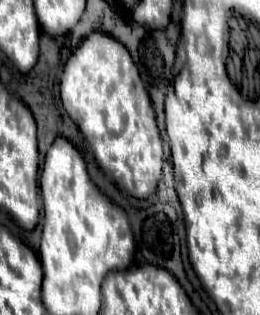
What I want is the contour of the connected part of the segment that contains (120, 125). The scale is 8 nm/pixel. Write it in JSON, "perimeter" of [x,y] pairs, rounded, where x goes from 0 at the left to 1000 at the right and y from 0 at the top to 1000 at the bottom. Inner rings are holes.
{"perimeter":[[[365,98],[350,105],[258,187],[242,238],[235,238],[235,327],[281,390],[304,403],[319,435],[335,441],[373,530],[442,575],[442,587],[527,632],[565,632],[596,613],[619,543],[627,543],[627,454],[596,384],[596,352],[581,340],[581,314],[535,251],[535,225],[488,168],[488,156],[442,130],[427,111]]]}

